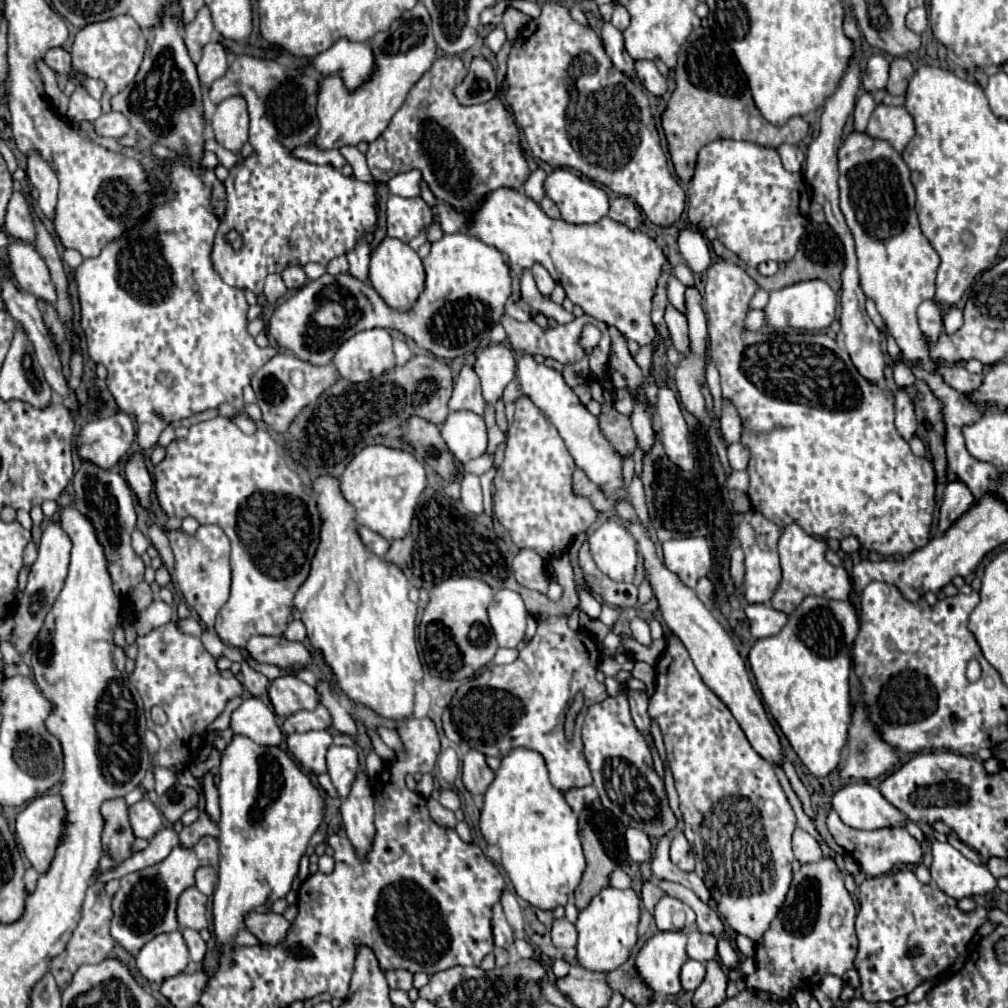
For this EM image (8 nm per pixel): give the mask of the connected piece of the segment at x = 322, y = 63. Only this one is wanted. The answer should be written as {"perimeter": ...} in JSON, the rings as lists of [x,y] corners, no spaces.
{"perimeter":[[[340,38],[326,52],[320,52],[310,64],[320,76],[340,76],[348,90],[356,90],[374,74],[374,54],[368,42],[350,42]]]}

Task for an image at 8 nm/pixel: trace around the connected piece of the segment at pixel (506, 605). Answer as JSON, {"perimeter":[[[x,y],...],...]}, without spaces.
{"perimeter":[[[498,590],[488,606],[488,616],[496,640],[504,648],[516,648],[526,632],[526,608],[518,592]]]}

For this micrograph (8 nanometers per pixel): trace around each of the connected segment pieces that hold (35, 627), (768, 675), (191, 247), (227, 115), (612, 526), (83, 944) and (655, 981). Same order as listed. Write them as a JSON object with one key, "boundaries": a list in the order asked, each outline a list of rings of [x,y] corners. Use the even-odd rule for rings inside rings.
{"boundaries":[[[[50,522],[48,528],[42,532],[38,558],[30,568],[28,584],[26,584],[26,588],[22,592],[22,598],[18,600],[16,612],[12,616],[14,628],[12,628],[10,642],[16,646],[16,652],[20,656],[24,656],[30,650],[36,634],[40,632],[40,626],[44,624],[44,618],[46,618],[48,610],[52,608],[52,602],[58,598],[58,594],[60,594],[60,590],[64,586],[64,580],[66,580],[66,574],[68,574],[68,562],[70,562],[70,548],[72,548],[72,542],[66,536],[66,532],[60,528],[60,524]]],[[[804,598],[804,602],[790,614],[786,626],[780,634],[770,638],[760,638],[748,654],[752,674],[756,678],[758,690],[768,712],[778,722],[780,730],[792,744],[794,752],[814,776],[828,776],[840,762],[842,748],[848,738],[850,724],[850,652],[854,638],[858,636],[858,616],[850,602],[836,602],[828,598]]],[[[154,158],[154,162],[168,174],[170,184],[162,186],[156,174],[148,170],[148,180],[154,186],[148,214],[140,224],[128,230],[128,234],[124,232],[120,238],[114,238],[96,258],[86,258],[76,268],[82,306],[80,326],[86,336],[88,354],[108,370],[106,386],[118,408],[136,418],[136,442],[142,448],[156,446],[160,432],[170,422],[190,418],[208,408],[218,408],[222,402],[244,412],[244,386],[250,384],[260,366],[278,354],[272,346],[256,346],[254,338],[248,334],[248,302],[244,292],[224,284],[212,270],[210,252],[218,218],[212,214],[210,188],[204,184],[202,176],[182,160]]],[[[236,94],[236,96],[220,102],[210,124],[216,130],[216,140],[224,148],[238,154],[242,150],[242,144],[248,140],[248,134],[246,134],[248,132],[248,110],[246,110],[244,96]],[[218,130],[222,130],[222,132],[218,132]]],[[[604,522],[590,536],[590,552],[598,568],[616,582],[632,582],[638,548],[632,534],[616,522]]],[[[92,882],[86,890],[86,898],[84,898],[84,904],[82,904],[82,914],[80,914],[80,922],[76,926],[76,930],[72,932],[68,944],[66,944],[66,950],[52,958],[50,962],[50,972],[54,974],[56,982],[58,982],[58,988],[64,990],[64,986],[68,986],[68,982],[72,982],[72,974],[84,966],[84,964],[100,964],[114,948],[114,938],[110,936],[110,920],[112,920],[112,896],[106,894],[104,890],[104,884],[100,882]]],[[[656,932],[638,952],[638,974],[656,994],[670,996],[682,990],[680,968],[688,962],[686,942],[686,932]]]]}

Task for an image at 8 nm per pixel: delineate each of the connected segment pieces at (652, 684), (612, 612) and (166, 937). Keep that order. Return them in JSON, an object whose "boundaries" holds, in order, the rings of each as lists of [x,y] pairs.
{"boundaries":[[[[636,662],[634,664],[634,670],[632,670],[632,676],[642,680],[646,684],[646,692],[652,696],[652,692],[656,690],[656,676],[654,676],[654,668],[650,664],[644,664],[644,662]]],[[[606,604],[602,606],[602,614],[600,614],[600,620],[612,630],[614,628],[614,624],[616,624],[616,620],[618,620],[618,610],[616,608],[608,608]]],[[[158,934],[148,944],[144,944],[136,956],[136,966],[144,978],[150,982],[162,984],[166,978],[172,978],[186,970],[190,954],[182,934]]]]}

